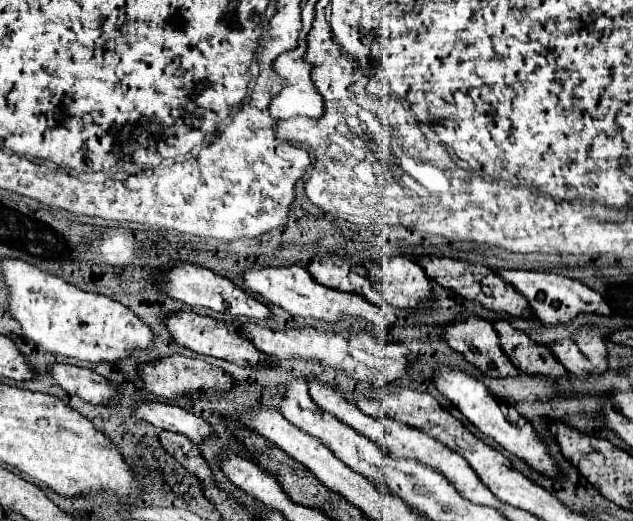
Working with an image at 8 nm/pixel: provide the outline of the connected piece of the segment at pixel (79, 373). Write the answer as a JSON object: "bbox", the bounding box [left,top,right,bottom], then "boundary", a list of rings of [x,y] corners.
{"bbox":[49,362,115,404],"boundary":[[[55,362],[49,366],[49,374],[65,392],[77,394],[91,404],[107,404],[115,396],[115,386],[93,370]]]}

